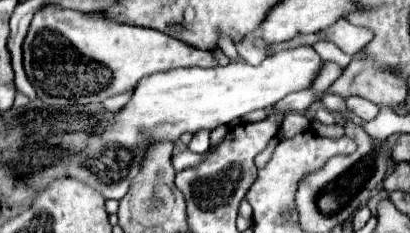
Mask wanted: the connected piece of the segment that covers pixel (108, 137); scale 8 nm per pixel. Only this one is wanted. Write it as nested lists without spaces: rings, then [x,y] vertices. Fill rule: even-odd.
[[[310,46],[278,52],[268,56],[260,66],[250,66],[244,60],[216,68],[176,68],[146,76],[138,82],[130,102],[118,112],[114,126],[102,136],[92,136],[86,150],[74,154],[68,164],[68,176],[82,180],[102,192],[106,198],[120,200],[130,182],[140,170],[140,162],[154,140],[176,142],[184,132],[230,124],[248,112],[274,106],[292,92],[310,88],[322,70],[322,58]]]

